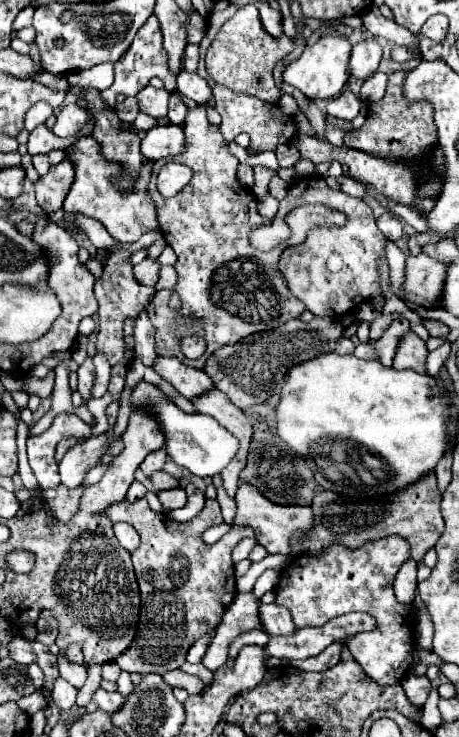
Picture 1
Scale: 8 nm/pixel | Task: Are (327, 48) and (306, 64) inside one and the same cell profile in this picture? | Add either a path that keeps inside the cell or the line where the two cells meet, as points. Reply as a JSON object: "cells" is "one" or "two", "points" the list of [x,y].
{"cells":"one","points":[[323,66]]}

